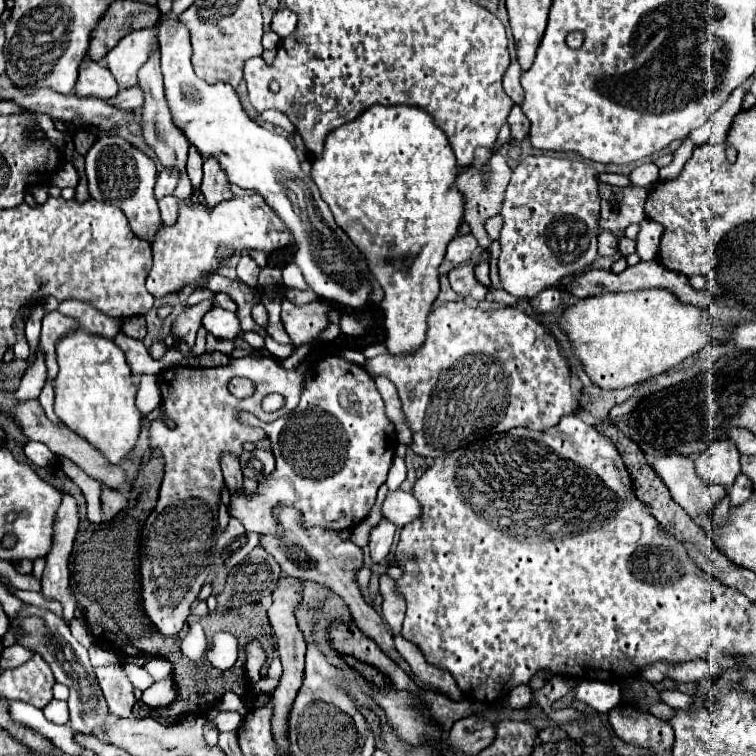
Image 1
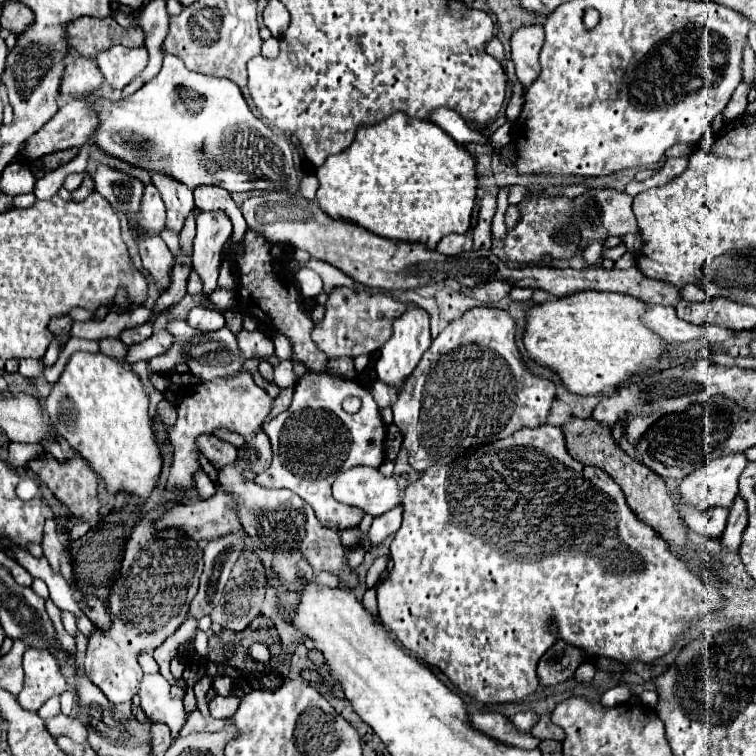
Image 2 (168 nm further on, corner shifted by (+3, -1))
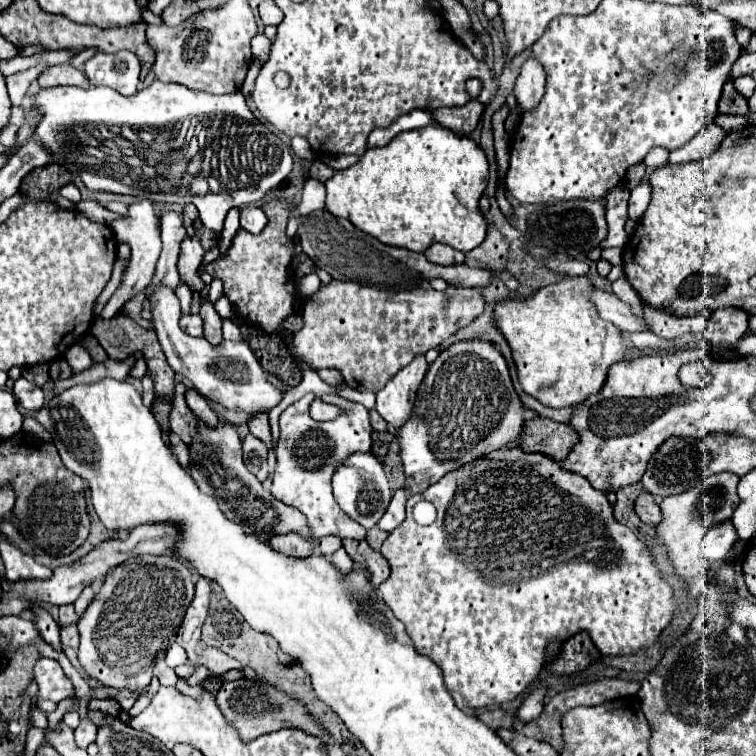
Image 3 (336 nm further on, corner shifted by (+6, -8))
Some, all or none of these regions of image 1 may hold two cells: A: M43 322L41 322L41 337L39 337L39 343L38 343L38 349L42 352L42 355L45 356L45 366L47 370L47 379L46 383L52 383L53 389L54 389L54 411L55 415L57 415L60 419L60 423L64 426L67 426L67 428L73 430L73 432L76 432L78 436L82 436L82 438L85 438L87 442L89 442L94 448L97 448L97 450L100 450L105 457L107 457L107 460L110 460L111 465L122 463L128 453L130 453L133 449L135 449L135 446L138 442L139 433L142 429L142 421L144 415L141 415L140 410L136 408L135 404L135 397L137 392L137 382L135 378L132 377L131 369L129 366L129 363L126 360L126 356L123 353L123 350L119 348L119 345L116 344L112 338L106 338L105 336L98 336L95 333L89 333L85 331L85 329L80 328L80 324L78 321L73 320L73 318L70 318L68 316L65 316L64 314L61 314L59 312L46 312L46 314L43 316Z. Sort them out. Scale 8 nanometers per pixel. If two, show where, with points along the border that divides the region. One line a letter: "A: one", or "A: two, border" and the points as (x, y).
A: two, border (79, 327), (74, 327), (67, 331), (55, 343), (54, 351), (57, 373), (52, 383)

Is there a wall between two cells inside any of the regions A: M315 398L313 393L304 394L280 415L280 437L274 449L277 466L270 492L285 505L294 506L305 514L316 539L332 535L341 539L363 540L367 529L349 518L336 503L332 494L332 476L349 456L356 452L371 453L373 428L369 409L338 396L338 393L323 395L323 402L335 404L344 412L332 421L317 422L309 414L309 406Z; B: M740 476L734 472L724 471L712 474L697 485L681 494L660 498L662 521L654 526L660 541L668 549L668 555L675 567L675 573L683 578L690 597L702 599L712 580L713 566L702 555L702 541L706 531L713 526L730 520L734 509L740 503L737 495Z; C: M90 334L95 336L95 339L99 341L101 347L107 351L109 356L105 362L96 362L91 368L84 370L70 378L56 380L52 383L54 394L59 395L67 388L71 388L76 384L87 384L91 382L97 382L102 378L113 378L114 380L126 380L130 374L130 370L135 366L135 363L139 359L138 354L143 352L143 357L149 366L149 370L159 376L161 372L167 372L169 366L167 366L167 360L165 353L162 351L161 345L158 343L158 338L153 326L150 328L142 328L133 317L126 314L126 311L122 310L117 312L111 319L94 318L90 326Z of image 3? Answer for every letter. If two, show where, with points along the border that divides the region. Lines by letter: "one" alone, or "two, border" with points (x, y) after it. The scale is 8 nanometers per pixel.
A: one
B: one
C: two, border (137, 354), (133, 352), (124, 359), (109, 358)

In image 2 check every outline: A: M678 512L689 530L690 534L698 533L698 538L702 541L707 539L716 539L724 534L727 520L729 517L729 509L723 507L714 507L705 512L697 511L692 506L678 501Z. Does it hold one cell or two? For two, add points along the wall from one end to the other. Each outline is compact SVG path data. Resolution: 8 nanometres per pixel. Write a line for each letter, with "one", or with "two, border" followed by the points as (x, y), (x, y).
A: one

